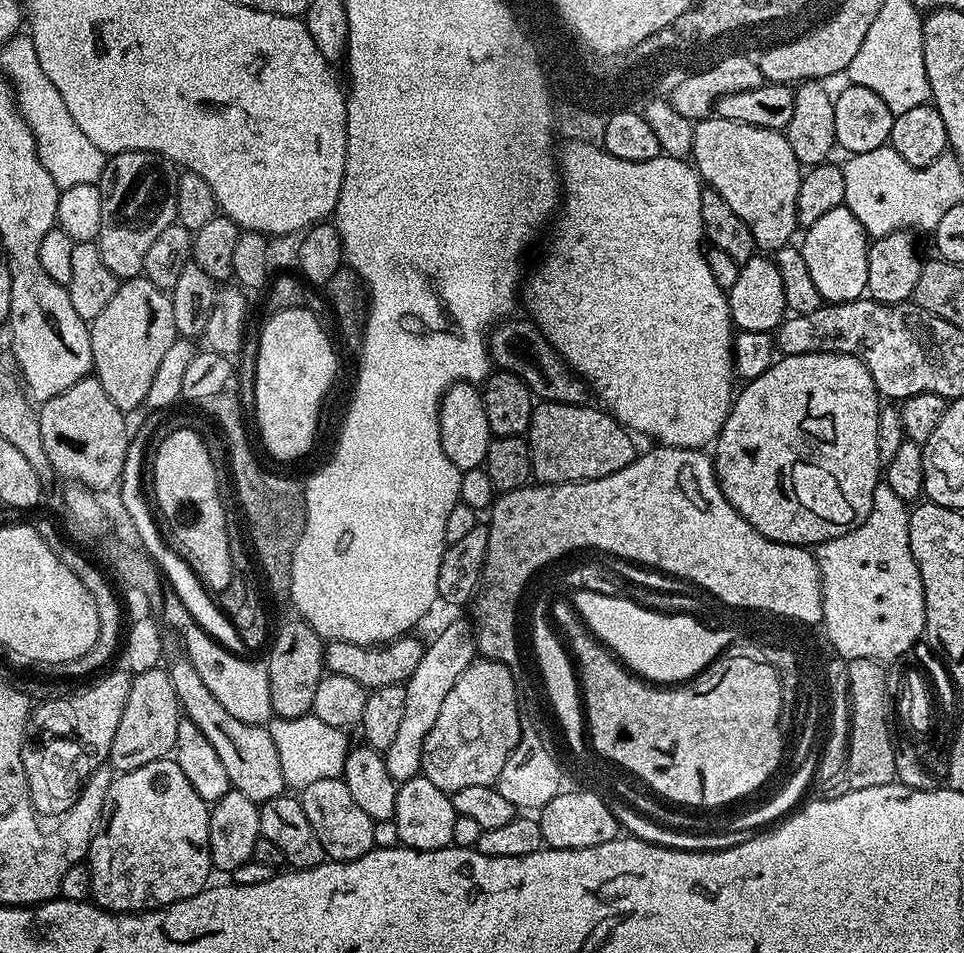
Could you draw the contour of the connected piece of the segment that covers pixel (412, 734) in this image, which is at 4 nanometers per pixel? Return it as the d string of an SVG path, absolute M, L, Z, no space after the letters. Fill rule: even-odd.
M456 620L448 624L436 637L427 641L422 662L414 674L404 684L406 690L406 707L402 722L398 726L398 734L394 734L394 742L382 753L386 762L386 770L390 770L390 778L403 782L421 775L422 746L426 742L426 734L430 734L430 726L438 719L442 711L442 702L446 702L446 694L450 694L450 686L462 678L462 670L469 668L473 660L477 659L476 637L471 623Z

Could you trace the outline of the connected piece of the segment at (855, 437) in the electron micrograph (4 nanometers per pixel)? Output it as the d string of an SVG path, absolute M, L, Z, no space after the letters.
M837 352L781 355L764 373L758 378L747 381L743 387L741 392L739 389L735 393L732 409L728 411L728 417L724 420L722 430L714 441L716 477L722 494L730 502L730 506L734 506L734 510L738 510L738 514L742 514L742 518L746 518L746 522L750 522L750 526L754 530L758 530L758 534L783 544L801 546L824 544L827 540L838 538L849 532L851 528L862 525L875 502L875 486L882 480L882 465L878 454L878 414L882 407L882 397L876 391L874 378L868 367L850 354L838 354Z

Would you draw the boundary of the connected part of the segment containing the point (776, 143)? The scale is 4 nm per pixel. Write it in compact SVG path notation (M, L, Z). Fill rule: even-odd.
M715 114L695 121L695 126L690 160L701 181L718 190L734 214L750 226L757 249L772 254L785 247L798 232L796 203L802 175L802 166L794 158L794 150L790 150L787 135L775 128L750 126Z

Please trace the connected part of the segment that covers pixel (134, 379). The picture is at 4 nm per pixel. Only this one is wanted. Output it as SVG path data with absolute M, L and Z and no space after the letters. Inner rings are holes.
M142 274L117 283L114 298L106 302L98 318L90 321L90 346L92 372L120 412L131 414L135 408L145 407L144 399L150 394L154 373L166 350L170 350L177 339L174 306L165 289L154 286Z

